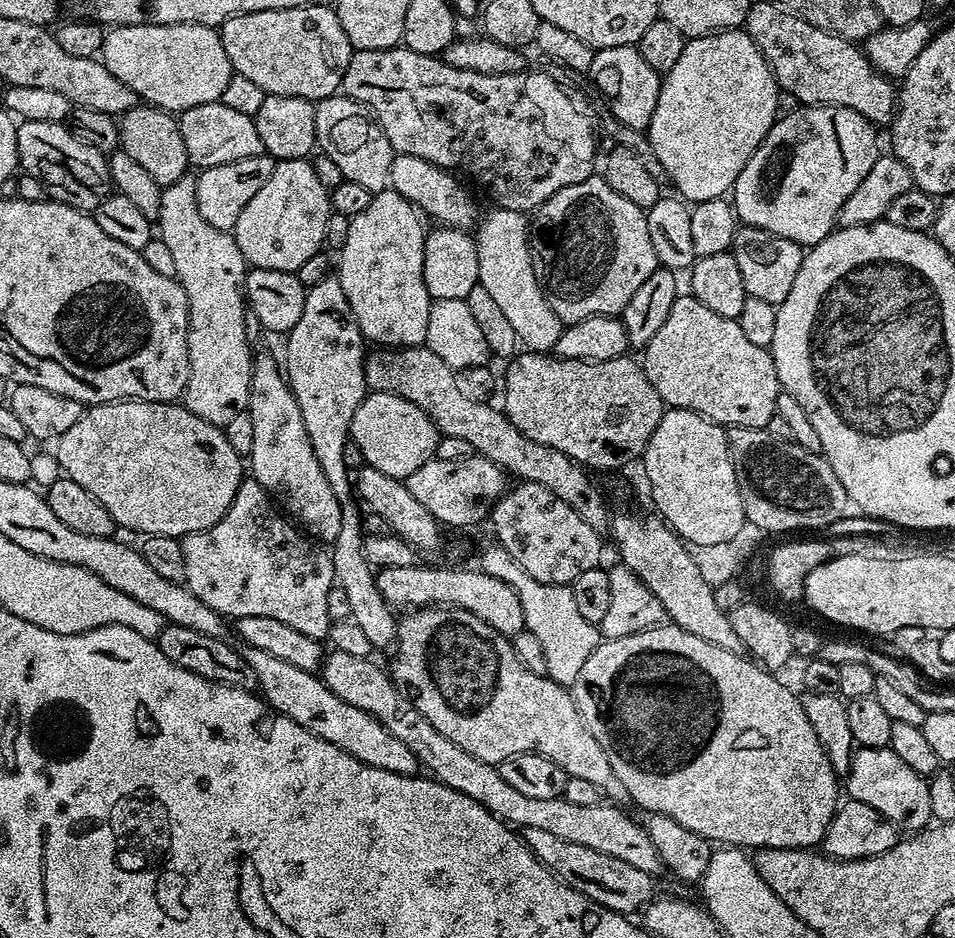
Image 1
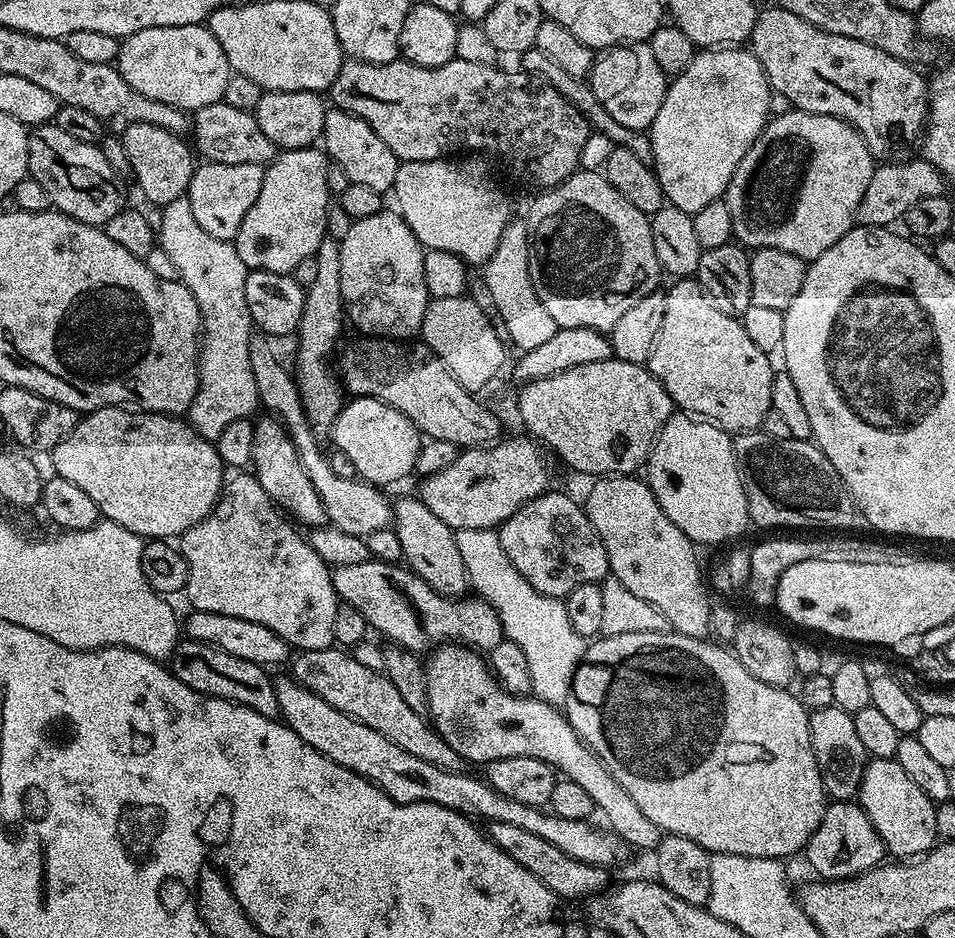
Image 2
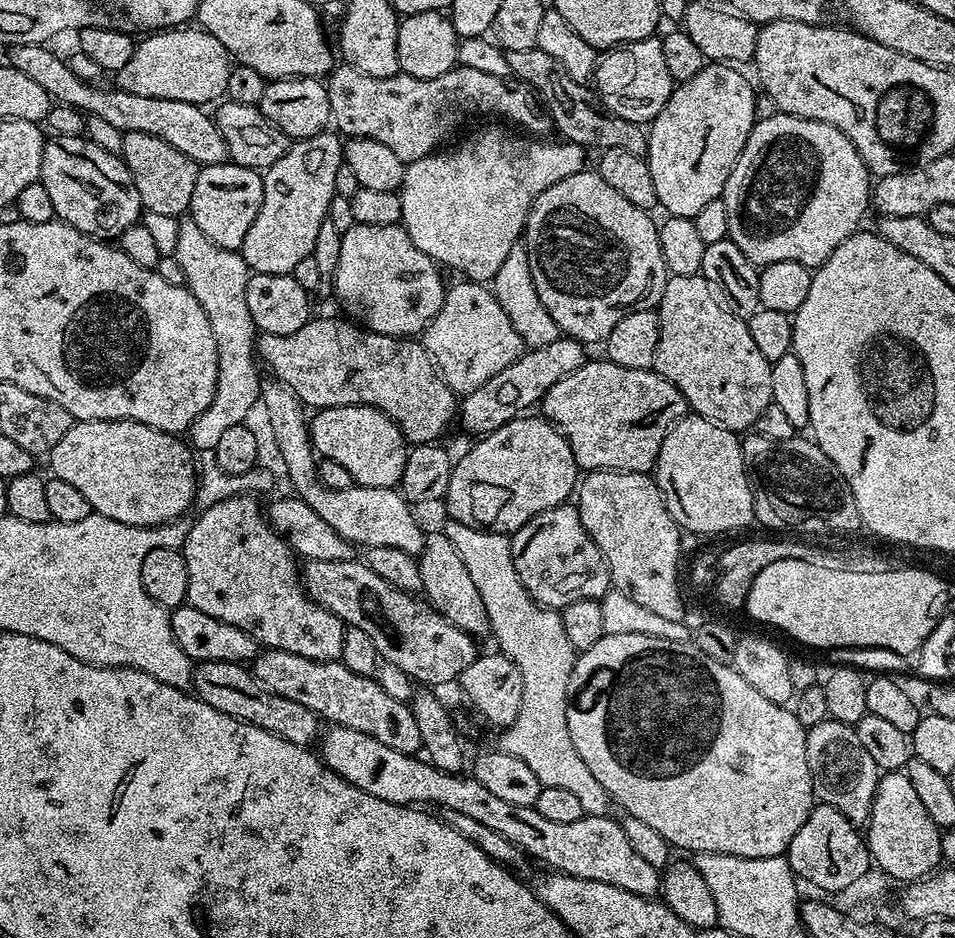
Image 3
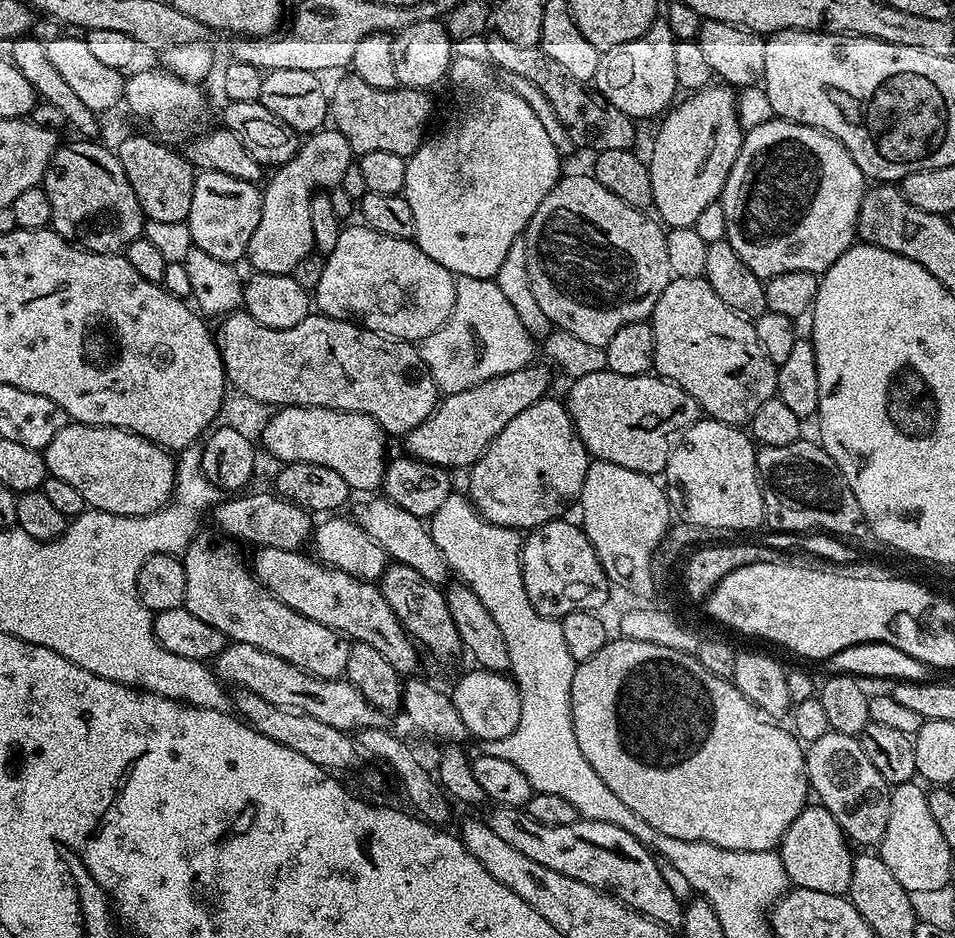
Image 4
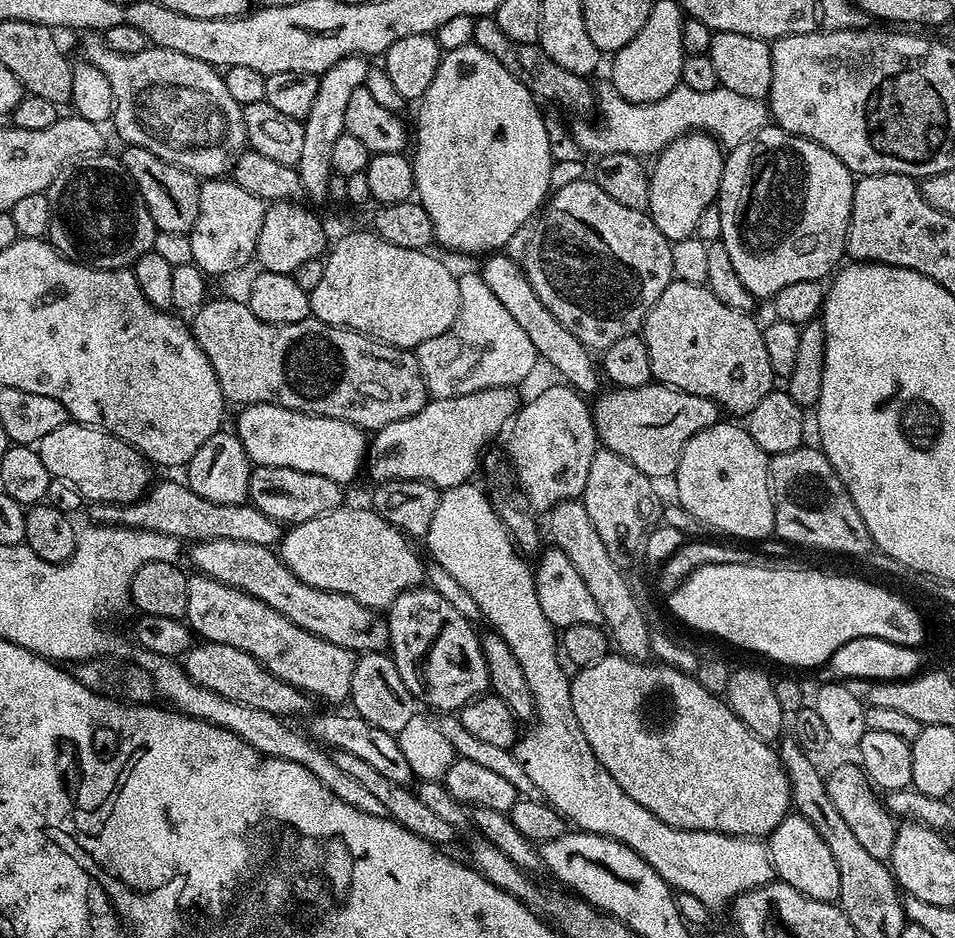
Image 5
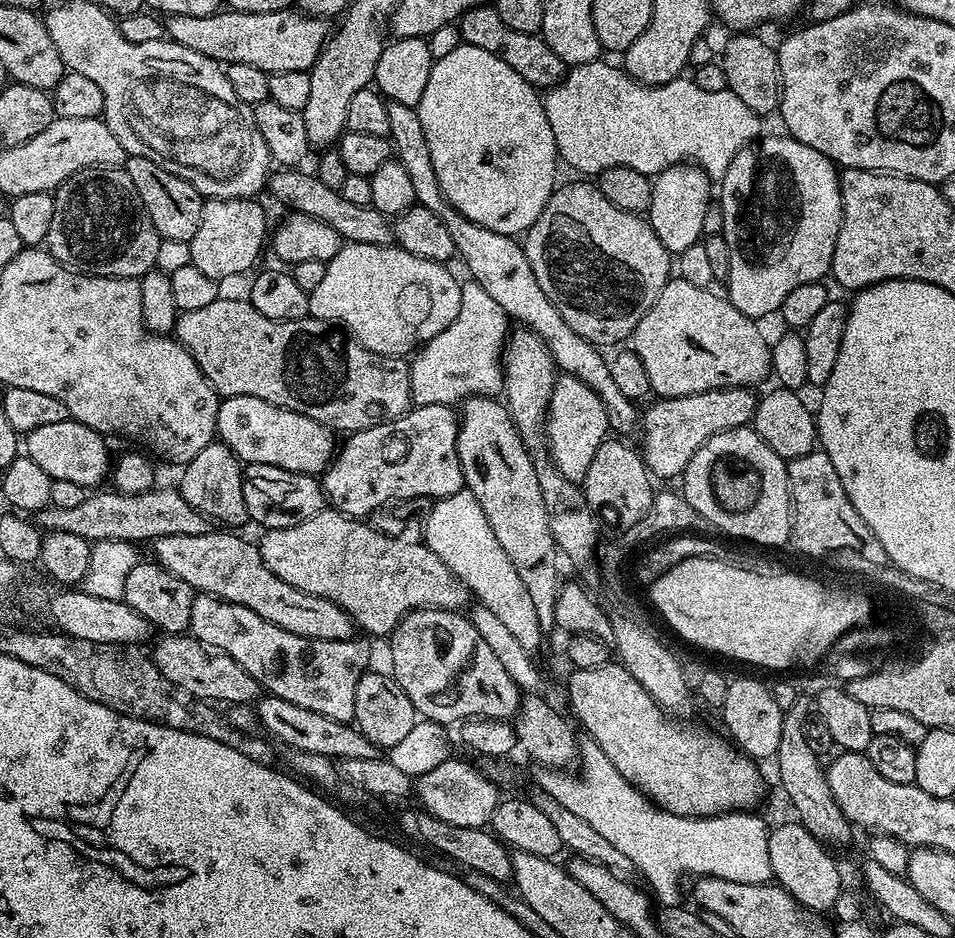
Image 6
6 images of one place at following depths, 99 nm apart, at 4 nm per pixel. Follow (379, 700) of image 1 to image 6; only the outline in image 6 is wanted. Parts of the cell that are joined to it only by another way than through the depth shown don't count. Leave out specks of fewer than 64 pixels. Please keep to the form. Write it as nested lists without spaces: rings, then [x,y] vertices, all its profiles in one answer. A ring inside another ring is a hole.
[[[164,634],[159,638],[161,640],[150,648],[150,659],[156,663],[158,670],[162,670],[162,674],[166,674],[166,678],[170,678],[170,682],[174,682],[174,686],[182,686],[186,694],[224,706],[251,705],[260,699],[262,689],[259,682],[250,678],[250,674],[246,674],[246,670],[242,670],[230,654],[211,648],[191,634]]]

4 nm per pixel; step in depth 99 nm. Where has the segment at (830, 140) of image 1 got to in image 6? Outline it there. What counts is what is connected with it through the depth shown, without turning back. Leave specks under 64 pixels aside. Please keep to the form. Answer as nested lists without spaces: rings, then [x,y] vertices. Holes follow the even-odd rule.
[[[787,134],[779,135],[761,135],[755,142],[738,150],[718,184],[718,203],[726,222],[723,238],[730,250],[726,299],[742,310],[742,314],[753,318],[779,313],[782,302],[786,302],[786,294],[797,286],[806,286],[806,282],[823,281],[829,275],[838,230],[842,226],[842,194],[837,165],[818,154],[814,146],[806,146]]]

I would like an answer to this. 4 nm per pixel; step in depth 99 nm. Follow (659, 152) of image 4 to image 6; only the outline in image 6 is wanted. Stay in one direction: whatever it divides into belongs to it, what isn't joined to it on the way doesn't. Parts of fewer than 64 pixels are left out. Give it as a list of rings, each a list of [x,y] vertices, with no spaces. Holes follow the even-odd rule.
[[[691,163],[672,164],[654,177],[652,201],[648,207],[646,219],[651,224],[654,234],[658,234],[662,246],[666,246],[669,254],[679,254],[682,250],[686,250],[686,246],[701,243],[704,236],[702,217],[706,215],[713,196],[714,188],[708,176]]]

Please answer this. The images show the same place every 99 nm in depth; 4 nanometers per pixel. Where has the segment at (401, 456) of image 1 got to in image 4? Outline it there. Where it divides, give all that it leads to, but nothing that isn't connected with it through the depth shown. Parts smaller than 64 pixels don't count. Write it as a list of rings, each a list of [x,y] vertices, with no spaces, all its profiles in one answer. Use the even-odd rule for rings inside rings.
[[[284,406],[273,411],[262,435],[263,447],[285,465],[317,464],[330,466],[346,478],[349,489],[375,493],[384,483],[389,441],[380,423],[361,412],[343,412],[333,408]]]

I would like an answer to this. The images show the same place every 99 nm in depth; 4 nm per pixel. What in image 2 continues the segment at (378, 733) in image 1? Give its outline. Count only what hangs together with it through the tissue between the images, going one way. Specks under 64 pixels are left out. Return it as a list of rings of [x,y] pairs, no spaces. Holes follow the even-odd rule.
[[[277,675],[274,683],[283,723],[292,728],[304,744],[314,746],[314,750],[326,754],[326,758],[330,758],[338,766],[346,766],[346,770],[366,778],[371,784],[377,784],[387,796],[394,798],[396,804],[434,802],[469,818],[522,826],[522,830],[530,830],[530,834],[546,838],[546,842],[558,846],[558,850],[570,854],[570,858],[578,858],[578,862],[596,864],[600,868],[611,869],[612,864],[618,863],[626,853],[625,845],[607,827],[595,828],[595,823],[586,820],[557,818],[551,811],[532,808],[529,804],[514,802],[514,798],[498,794],[487,779],[480,777],[479,780],[476,776],[468,776],[467,771],[451,772],[430,762],[422,762],[422,758],[406,754],[402,746],[394,746],[390,738],[382,738],[378,730],[370,730],[370,726],[350,718],[350,714],[334,710],[334,706],[330,706],[326,698],[318,698],[318,694],[293,680],[291,675]]]

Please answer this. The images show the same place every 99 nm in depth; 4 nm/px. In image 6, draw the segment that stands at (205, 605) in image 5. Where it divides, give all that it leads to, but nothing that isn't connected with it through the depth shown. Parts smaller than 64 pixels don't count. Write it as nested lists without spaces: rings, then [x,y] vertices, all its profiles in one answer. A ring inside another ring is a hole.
[[[196,596],[190,614],[190,632],[196,639],[219,652],[230,654],[250,678],[259,682],[261,689],[269,696],[277,696],[286,702],[294,702],[294,706],[302,706],[306,710],[314,710],[314,714],[326,714],[326,718],[334,718],[334,722],[352,724],[355,721],[354,693],[358,690],[358,682],[365,672],[369,671],[372,652],[359,638],[350,640],[311,640],[298,634],[290,634],[290,630],[282,630],[274,622],[266,622],[266,618],[258,618],[254,610],[246,610],[246,606],[231,604],[219,600],[217,596]]]

